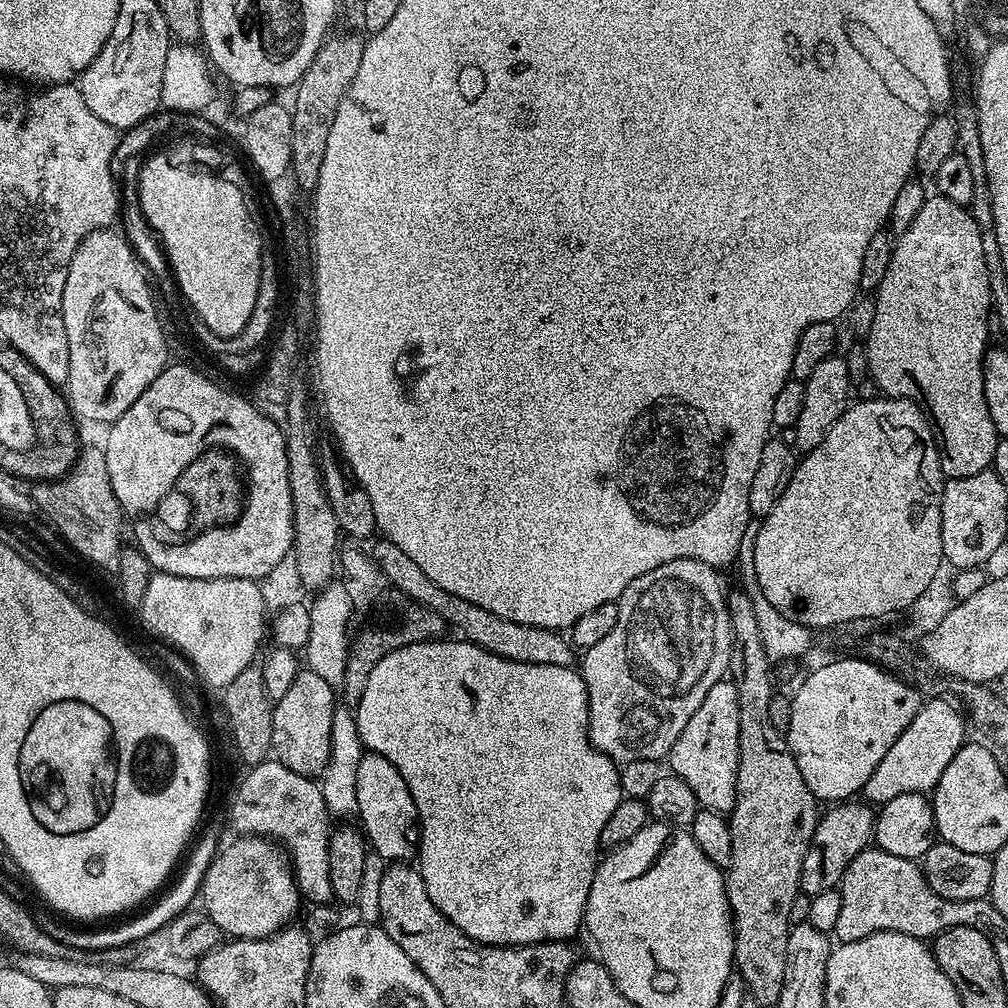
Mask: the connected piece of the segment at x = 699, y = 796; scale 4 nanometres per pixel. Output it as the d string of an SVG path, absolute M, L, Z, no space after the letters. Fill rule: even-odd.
M725 678L714 682L706 698L702 698L702 706L694 710L694 718L686 722L686 730L678 734L678 742L674 742L671 752L666 757L671 775L682 778L690 790L694 790L694 798L701 808L709 808L711 812L731 813L736 801L736 771L740 757L740 719L738 718L738 690L731 679Z

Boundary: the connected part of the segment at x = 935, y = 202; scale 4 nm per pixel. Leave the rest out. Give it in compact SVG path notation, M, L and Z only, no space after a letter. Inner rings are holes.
M932 194L925 199L922 210L918 210L918 218L906 226L906 230L899 233L895 241L890 266L886 266L886 278L876 288L874 293L876 309L874 310L874 322L866 339L868 345L868 368L870 379L876 383L877 389L885 397L897 400L908 400L919 406L924 417L932 428L932 437L936 440L936 449L940 452L940 468L945 477L957 480L958 478L970 478L979 472L986 472L992 468L992 459L998 433L994 426L994 418L990 418L990 410L986 406L986 394L984 393L984 354L990 347L988 341L988 318L993 315L993 298L991 296L990 278L988 277L986 258L982 254L982 234L978 230L978 222L974 222L971 211L963 204L950 202L950 198L939 194Z

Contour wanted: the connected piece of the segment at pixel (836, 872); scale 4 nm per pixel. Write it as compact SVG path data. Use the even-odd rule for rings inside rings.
M840 802L828 813L821 815L816 822L812 841L808 843L806 858L802 862L800 891L805 896L814 897L823 892L831 892L839 885L844 871L854 862L859 852L863 852L874 840L876 818L873 809L867 803Z

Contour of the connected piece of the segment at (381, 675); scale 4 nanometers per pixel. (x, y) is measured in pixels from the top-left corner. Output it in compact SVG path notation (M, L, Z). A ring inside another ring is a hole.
M463 638L448 639L407 644L386 654L386 658L374 666L361 701L354 707L360 741L367 751L382 754L382 758L394 765L410 790L410 798L414 798L416 818L420 822L418 867L422 882L426 882L426 894L430 894L430 902L442 910L447 920L454 922L462 934L480 944L516 948L520 944L549 944L551 940L571 941L571 936L582 928L590 882L594 882L598 857L602 852L602 826L606 826L618 802L625 799L617 761L597 750L588 736L588 695L583 675L575 667L507 660L487 652L485 648L479 648L477 644L469 644Z

